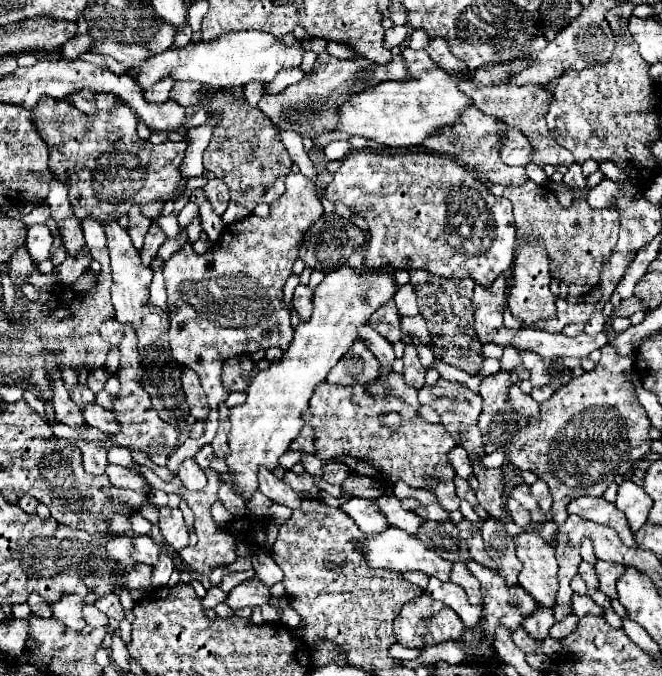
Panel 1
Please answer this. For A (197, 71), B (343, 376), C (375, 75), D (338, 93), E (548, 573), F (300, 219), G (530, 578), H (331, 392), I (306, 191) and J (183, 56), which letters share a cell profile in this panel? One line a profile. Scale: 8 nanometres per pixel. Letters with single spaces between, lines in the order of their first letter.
A J
B
C D
E G
F I
H

